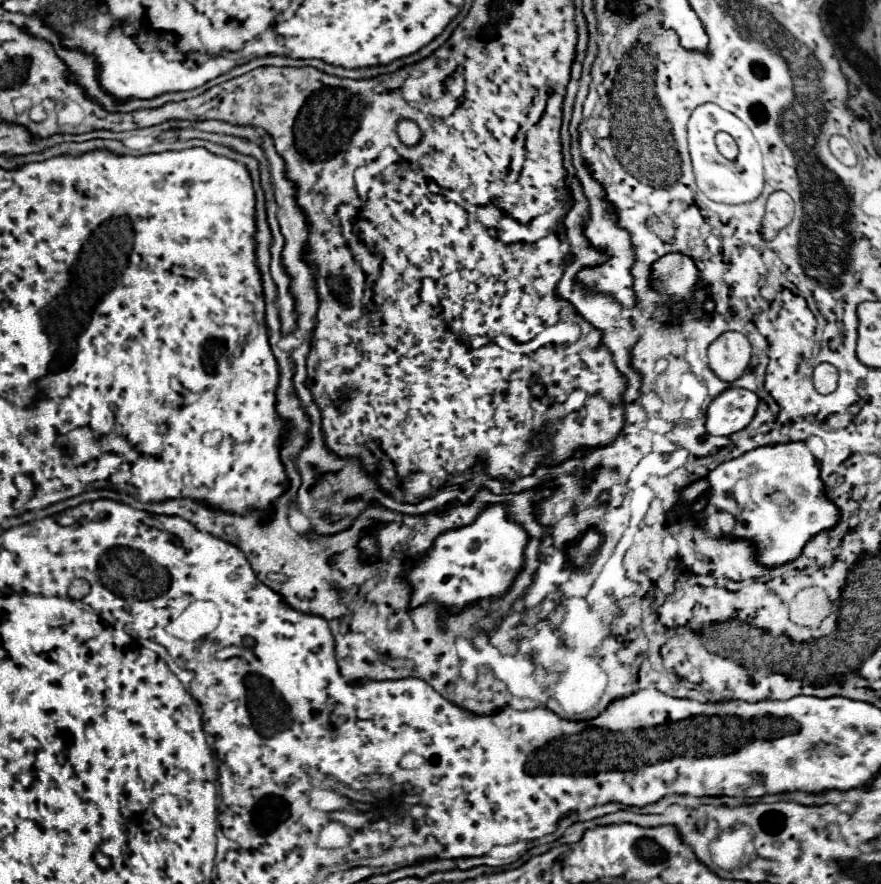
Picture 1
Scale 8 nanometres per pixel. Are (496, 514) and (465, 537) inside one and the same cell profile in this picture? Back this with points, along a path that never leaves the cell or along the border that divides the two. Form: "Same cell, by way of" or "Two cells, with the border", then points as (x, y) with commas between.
Same cell, by way of (480, 527)

